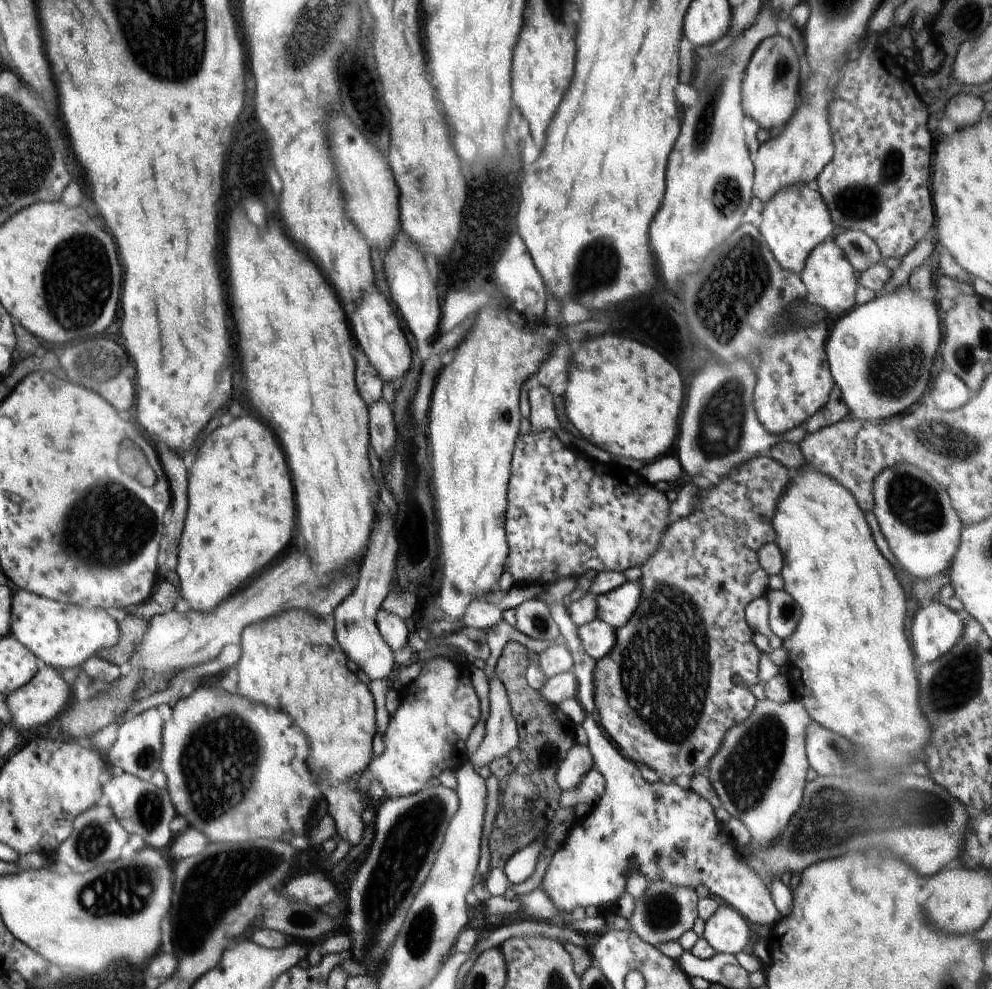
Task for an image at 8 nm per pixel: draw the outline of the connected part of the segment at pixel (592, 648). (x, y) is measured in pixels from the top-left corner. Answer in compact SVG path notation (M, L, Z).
M596 617L592 622L579 626L577 633L584 652L596 662L614 648L616 644L615 630Z

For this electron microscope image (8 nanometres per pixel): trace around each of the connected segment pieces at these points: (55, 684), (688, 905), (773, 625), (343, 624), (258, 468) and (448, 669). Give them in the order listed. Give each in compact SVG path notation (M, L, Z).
M42 667L42 670L37 672L24 687L17 688L12 694L5 696L10 715L9 724L12 724L18 730L30 730L30 728L38 728L42 724L50 722L64 708L68 694L70 694L68 684L60 678L60 674L52 667Z
M664 879L647 881L644 894L635 898L635 908L628 919L629 928L644 942L655 947L678 941L684 932L694 926L694 920L699 916L697 913L698 901L699 898L693 888L679 887Z
M768 588L769 627L782 640L788 639L796 630L801 619L799 604L784 589Z
M378 518L376 524L372 526L370 532L370 542L368 550L364 554L362 566L360 566L360 580L352 592L336 610L334 610L334 626L336 626L336 640L340 648L346 652L348 658L352 658L360 670L365 672L372 680L393 680L393 673L396 666L394 664L394 651L382 638L378 630L376 612L380 610L384 598L388 596L392 578L394 578L394 566L396 566L396 552L398 552L398 542L394 534L394 518Z
M252 416L236 418L230 426L216 428L204 440L192 470L188 470L188 514L175 571L181 596L190 602L195 611L208 612L213 611L236 590L240 590L242 582L256 576L266 564L274 562L274 558L282 554L294 530L294 488L286 458L274 434Z
M432 658L415 667L414 682L406 686L404 699L400 698L399 706L390 716L388 730L383 734L384 752L374 758L368 770L374 779L382 784L388 799L397 799L420 792L428 786L430 778L436 778L443 770L455 771L469 762L466 753L466 740L480 720L480 700L474 691L468 666L462 666L446 658Z

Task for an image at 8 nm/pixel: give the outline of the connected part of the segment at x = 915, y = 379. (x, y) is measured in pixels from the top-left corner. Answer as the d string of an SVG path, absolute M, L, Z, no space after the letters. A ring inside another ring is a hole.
M908 286L899 288L893 294L881 295L866 304L856 304L850 313L838 319L825 344L831 375L850 414L866 421L881 421L900 415L918 404L918 399L927 390L932 361L943 339L942 313L937 300L922 298Z

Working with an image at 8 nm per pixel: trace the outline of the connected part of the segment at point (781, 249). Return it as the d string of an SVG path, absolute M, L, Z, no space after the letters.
M794 183L792 187L782 187L781 191L766 201L759 215L757 229L778 264L789 276L803 270L808 255L821 242L834 240L834 223L828 207L819 190L809 183Z

